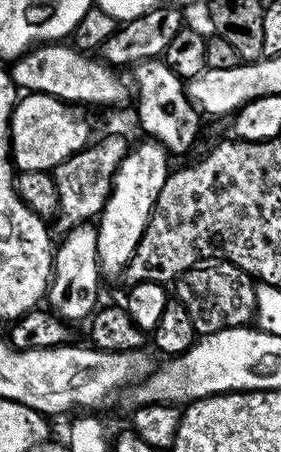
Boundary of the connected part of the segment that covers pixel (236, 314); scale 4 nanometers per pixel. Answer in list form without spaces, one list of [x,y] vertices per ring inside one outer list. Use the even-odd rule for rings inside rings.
[[[204,262],[182,273],[175,281],[174,296],[182,302],[182,306],[186,306],[190,322],[194,322],[194,330],[200,336],[228,327],[251,325],[256,314],[256,284],[253,277],[227,262]]]

